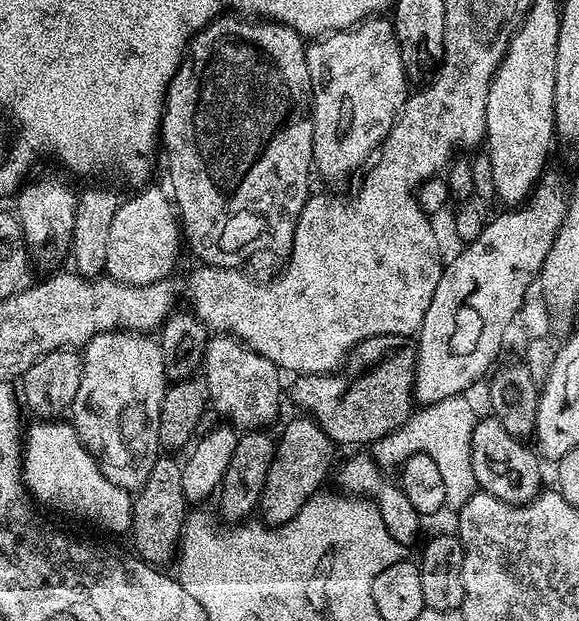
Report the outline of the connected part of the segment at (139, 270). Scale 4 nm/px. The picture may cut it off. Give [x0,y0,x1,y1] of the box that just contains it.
[104,184,182,286]

